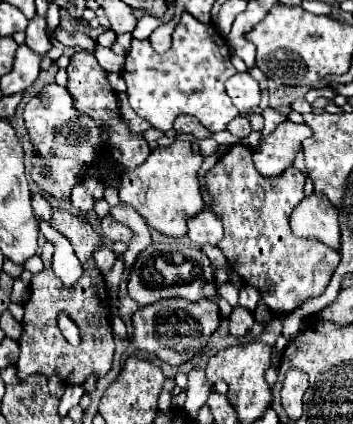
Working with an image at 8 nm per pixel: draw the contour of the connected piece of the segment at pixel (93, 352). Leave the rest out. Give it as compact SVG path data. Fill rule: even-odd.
M54 210L50 224L62 236L68 238L76 258L82 262L84 274L76 284L64 286L62 280L52 272L54 246L44 244L40 254L44 262L44 270L32 276L30 300L24 304L26 314L22 320L24 332L20 338L20 358L16 362L16 376L18 380L26 380L32 374L44 374L46 378L58 376L66 386L84 384L92 372L104 376L112 368L112 356L114 356L114 332L110 328L110 304L106 298L106 284L92 256L100 246L104 246L104 238L86 220L72 216L68 210ZM60 312L64 312L78 326L80 330L78 348L72 348L68 340L62 336L58 328Z

